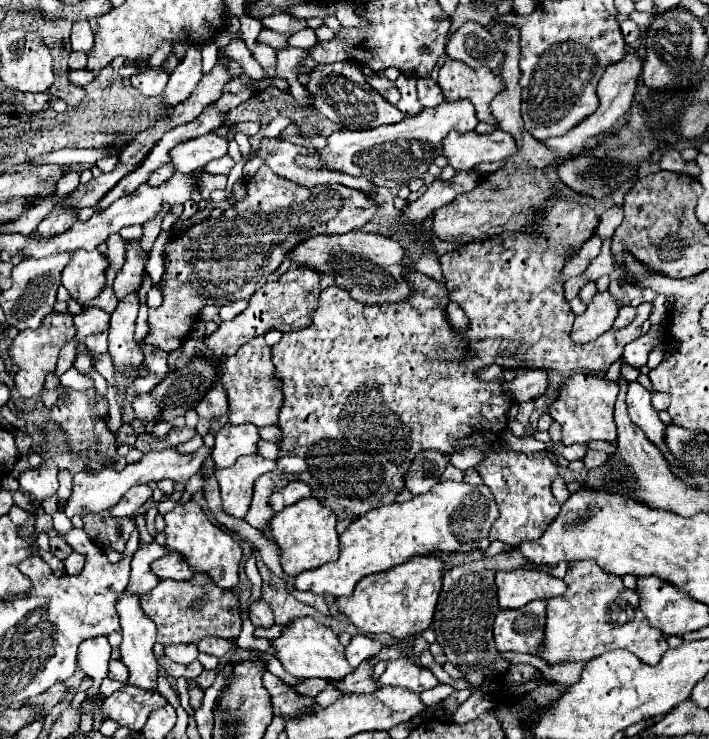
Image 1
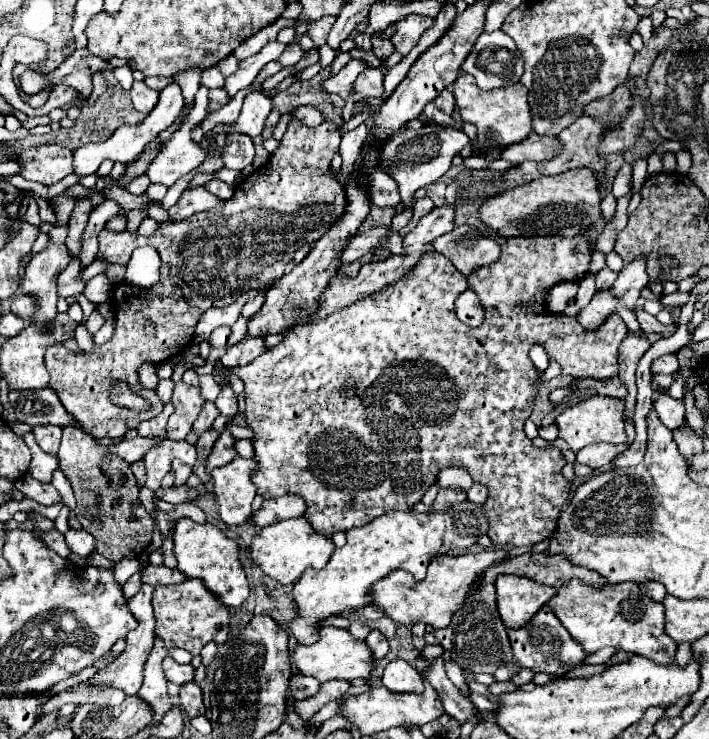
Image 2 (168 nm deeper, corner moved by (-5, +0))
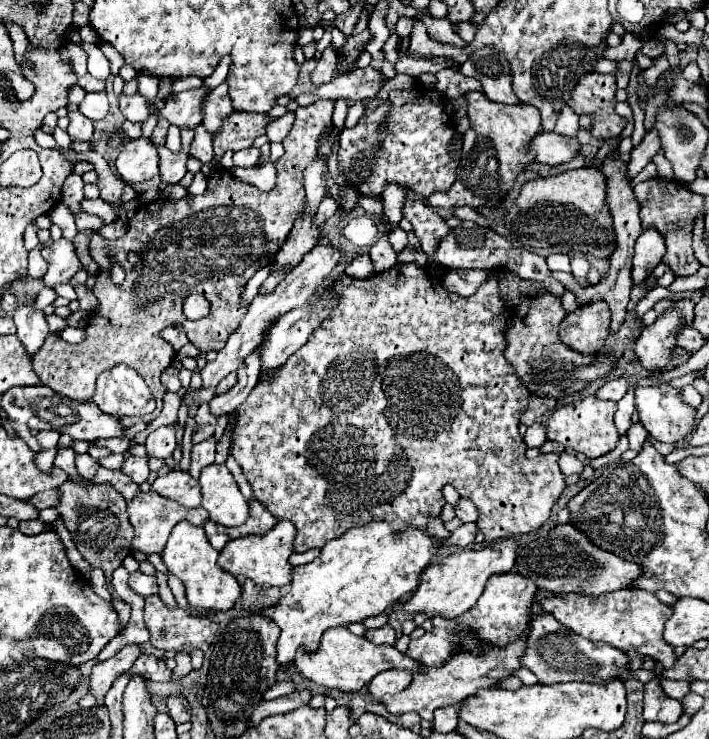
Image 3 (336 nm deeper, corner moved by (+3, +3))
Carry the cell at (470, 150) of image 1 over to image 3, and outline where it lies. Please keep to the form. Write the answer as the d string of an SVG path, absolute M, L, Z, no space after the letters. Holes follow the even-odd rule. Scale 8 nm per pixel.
M538 133L530 141L530 149L536 153L534 161L546 165L558 165L576 157L580 145L578 139L568 139L558 133Z

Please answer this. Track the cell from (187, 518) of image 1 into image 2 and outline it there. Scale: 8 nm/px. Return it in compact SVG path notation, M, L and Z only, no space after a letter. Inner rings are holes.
M190 518L178 520L174 528L174 554L178 570L186 578L200 578L204 586L228 608L238 608L248 598L248 580L238 560L238 544L226 538L214 524L196 524Z

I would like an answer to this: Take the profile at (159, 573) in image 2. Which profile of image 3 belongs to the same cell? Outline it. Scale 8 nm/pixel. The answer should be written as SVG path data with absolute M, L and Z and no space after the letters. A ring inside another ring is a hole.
M134 571L134 573L130 573L128 585L130 585L136 593L140 593L142 597L148 597L150 593L158 593L156 577L154 577L154 575L144 575L142 571Z

